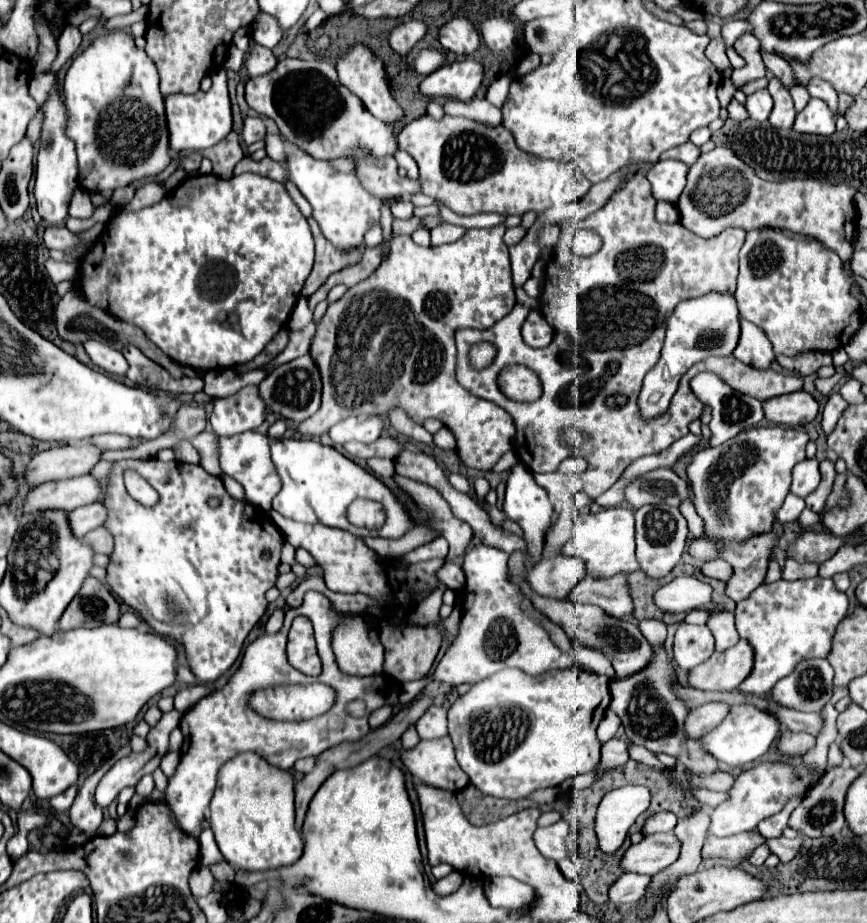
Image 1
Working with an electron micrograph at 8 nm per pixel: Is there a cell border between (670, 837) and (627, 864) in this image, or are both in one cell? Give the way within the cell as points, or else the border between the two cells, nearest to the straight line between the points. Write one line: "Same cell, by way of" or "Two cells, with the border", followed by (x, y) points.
Same cell, by way of (649, 843)

